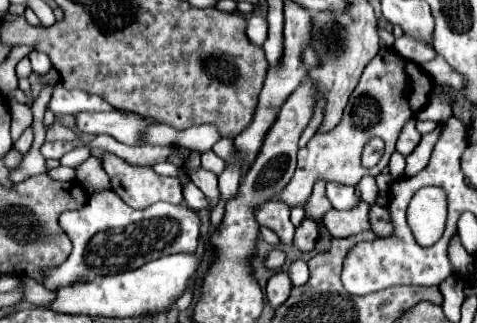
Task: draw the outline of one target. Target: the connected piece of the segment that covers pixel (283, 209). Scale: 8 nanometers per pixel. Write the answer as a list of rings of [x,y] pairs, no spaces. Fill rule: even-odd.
[[[279,199],[265,201],[263,205],[257,207],[255,219],[257,219],[257,223],[267,225],[269,229],[273,229],[281,237],[283,245],[291,245],[293,243],[295,227],[289,221],[289,207],[287,207],[287,203],[279,201]]]

